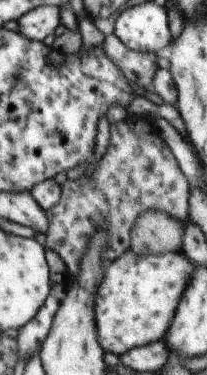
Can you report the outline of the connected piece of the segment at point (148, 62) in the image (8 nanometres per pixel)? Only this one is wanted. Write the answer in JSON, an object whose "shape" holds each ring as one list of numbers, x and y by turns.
{"shape":[[114,33,105,35,103,49,105,55,117,65,117,69,121,69,129,83,137,83,146,89,151,88,153,76,159,68,156,54,133,51,125,47]]}

